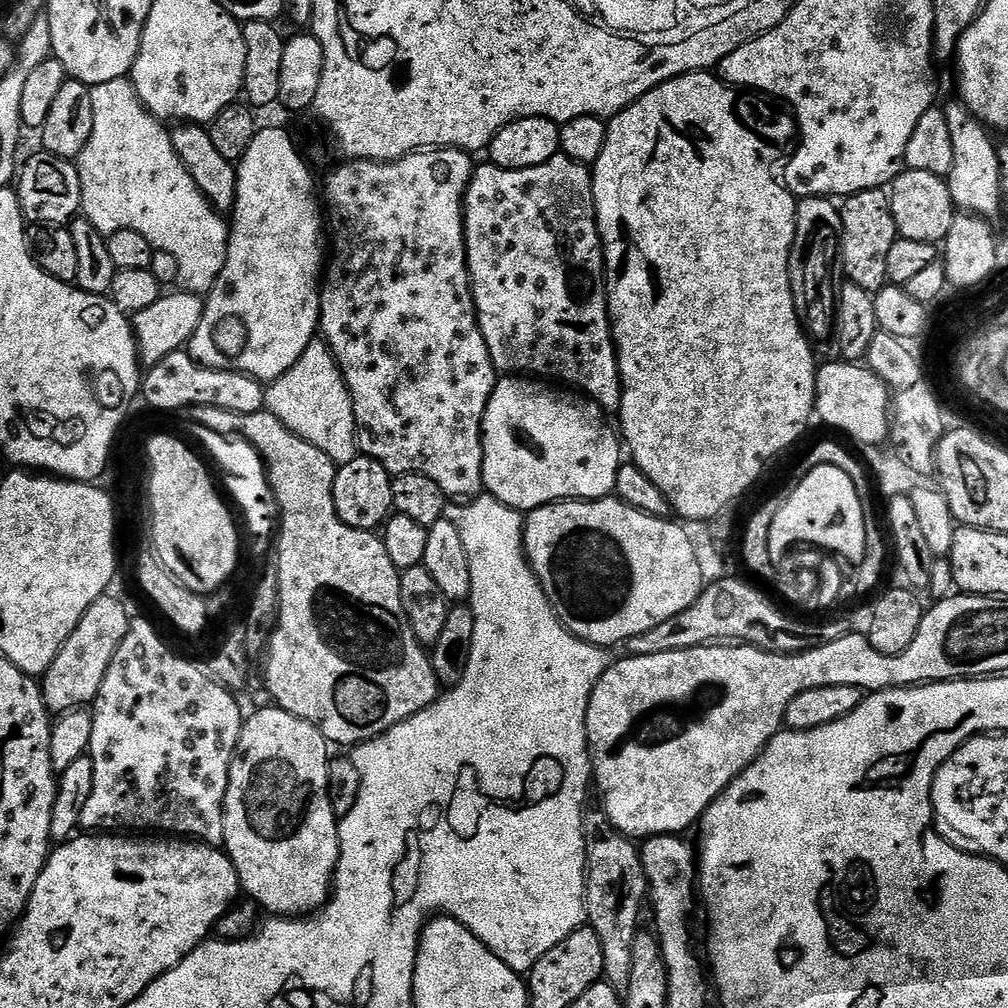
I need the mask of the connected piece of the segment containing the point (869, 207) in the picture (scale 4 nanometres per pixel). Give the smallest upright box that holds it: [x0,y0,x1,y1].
[839,188,898,294]

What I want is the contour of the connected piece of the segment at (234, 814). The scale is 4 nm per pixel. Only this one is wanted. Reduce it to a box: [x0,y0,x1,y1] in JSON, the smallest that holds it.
[223,706,340,918]

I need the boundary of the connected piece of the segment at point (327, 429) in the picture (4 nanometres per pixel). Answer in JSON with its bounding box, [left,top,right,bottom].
[264,339,358,466]

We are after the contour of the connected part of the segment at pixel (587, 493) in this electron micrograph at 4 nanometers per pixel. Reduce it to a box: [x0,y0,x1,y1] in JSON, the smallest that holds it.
[484,374,622,514]

